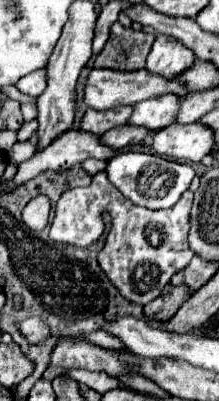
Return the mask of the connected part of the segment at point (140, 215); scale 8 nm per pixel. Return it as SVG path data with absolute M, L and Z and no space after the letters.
M98 172L92 178L92 184L86 188L74 188L62 194L58 206L54 224L50 228L50 236L56 242L64 242L64 226L76 226L76 210L102 210L112 216L112 228L106 238L104 254L100 254L100 270L112 280L116 290L134 304L146 306L156 296L160 296L160 290L154 286L148 286L148 274L164 274L174 272L174 256L194 256L194 252L188 248L188 212L192 208L194 194L186 190L178 204L174 204L168 210L146 210L140 206L134 206L128 202L106 178L104 172Z

